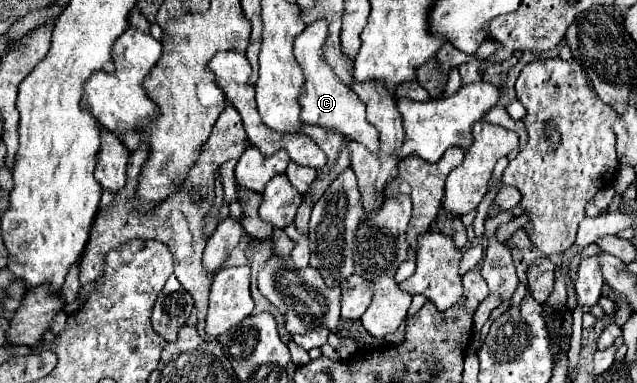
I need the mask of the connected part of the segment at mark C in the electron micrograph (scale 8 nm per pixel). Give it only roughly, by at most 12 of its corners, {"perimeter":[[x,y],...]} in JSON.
{"perimeter":[[326,19],[294,41],[304,69],[300,119],[378,153],[364,101],[340,81],[322,49]]}

